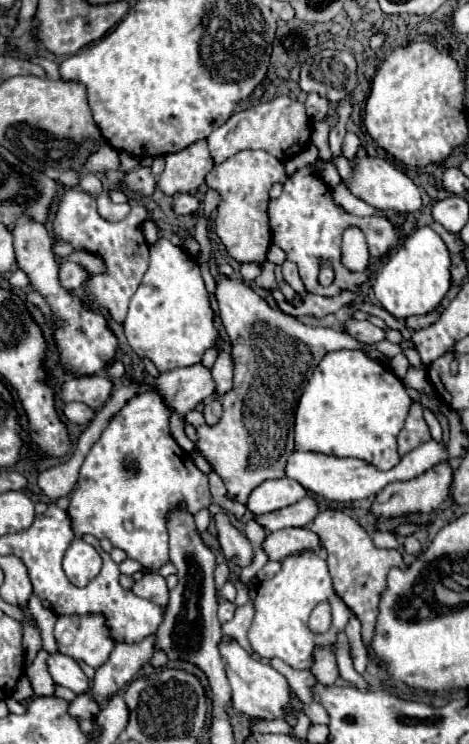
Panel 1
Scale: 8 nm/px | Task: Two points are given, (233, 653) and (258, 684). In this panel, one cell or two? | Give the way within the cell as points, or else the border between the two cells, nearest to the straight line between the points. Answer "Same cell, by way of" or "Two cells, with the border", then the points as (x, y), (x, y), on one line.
Same cell, by way of (251, 677), (260, 681)

